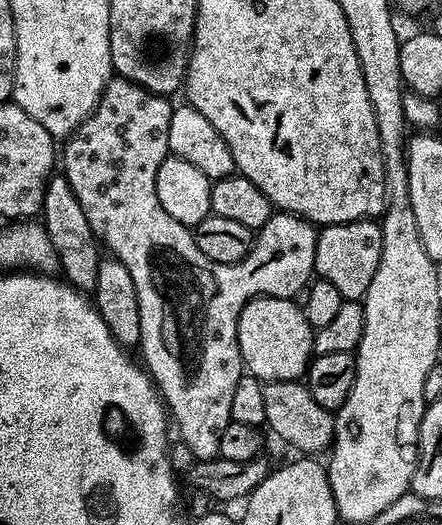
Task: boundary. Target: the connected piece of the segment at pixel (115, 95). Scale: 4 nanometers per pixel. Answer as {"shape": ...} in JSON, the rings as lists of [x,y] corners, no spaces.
{"shape":[[[110,79],[97,108],[64,144],[63,174],[94,236],[104,246],[106,243],[113,250],[110,251],[112,258],[118,259],[127,273],[131,273],[139,305],[139,352],[145,358],[144,366],[152,382],[153,379],[157,382],[186,445],[197,454],[198,460],[204,461],[218,458],[221,434],[231,421],[231,397],[235,397],[235,385],[239,385],[243,374],[237,341],[237,318],[241,308],[258,297],[293,299],[297,294],[300,296],[314,274],[318,232],[314,224],[299,215],[273,213],[256,232],[253,246],[238,263],[218,265],[199,253],[192,230],[170,217],[163,205],[159,205],[155,193],[157,170],[170,154],[169,126],[174,104],[169,102],[166,96],[156,95],[129,79]]]}

